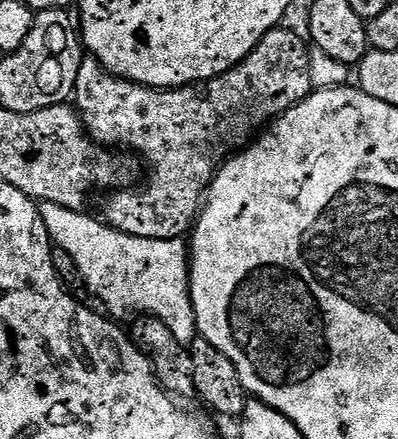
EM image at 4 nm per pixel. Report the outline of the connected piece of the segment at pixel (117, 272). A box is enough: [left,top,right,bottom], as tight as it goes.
[39,200,197,346]

